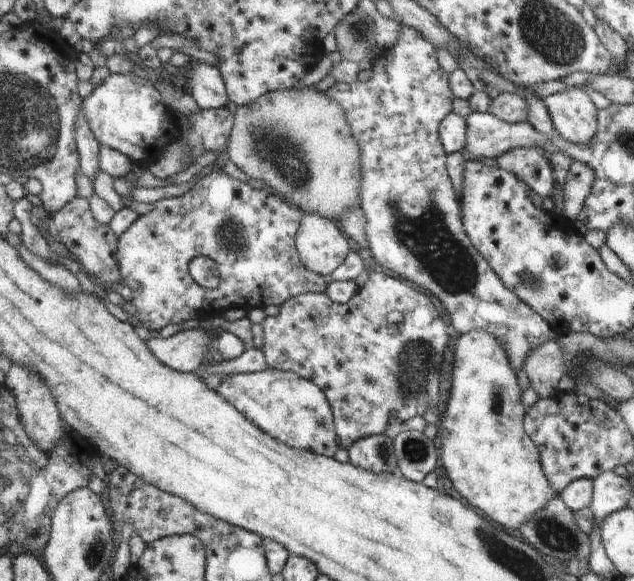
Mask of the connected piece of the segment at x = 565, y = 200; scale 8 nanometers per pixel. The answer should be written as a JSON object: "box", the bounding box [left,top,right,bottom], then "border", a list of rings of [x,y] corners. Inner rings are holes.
{"box":[561,161,596,222],"border":[[[573,161],[570,165],[568,175],[563,182],[564,189],[562,189],[561,215],[564,215],[564,218],[572,222],[577,219],[578,213],[582,209],[582,203],[588,197],[592,183],[596,179],[594,175],[594,171],[584,163]]]}

